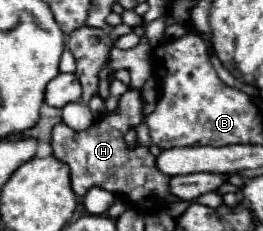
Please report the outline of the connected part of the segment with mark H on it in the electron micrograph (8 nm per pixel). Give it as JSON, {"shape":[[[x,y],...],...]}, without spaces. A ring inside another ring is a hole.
{"shape":[[[129,88],[121,96],[117,110],[95,120],[91,128],[83,132],[75,132],[63,122],[53,128],[53,134],[55,134],[53,156],[69,164],[71,186],[75,194],[85,196],[89,188],[99,186],[117,196],[123,196],[133,208],[141,208],[143,212],[157,210],[161,208],[161,204],[167,204],[167,202],[181,202],[177,196],[171,194],[169,190],[171,178],[157,168],[157,158],[149,152],[149,148],[139,142],[135,142],[135,146],[131,148],[125,142],[125,134],[131,128],[137,128],[143,120],[145,120],[145,114],[143,114],[141,92],[135,88]],[[113,174],[115,174],[115,180],[111,178]]]}

